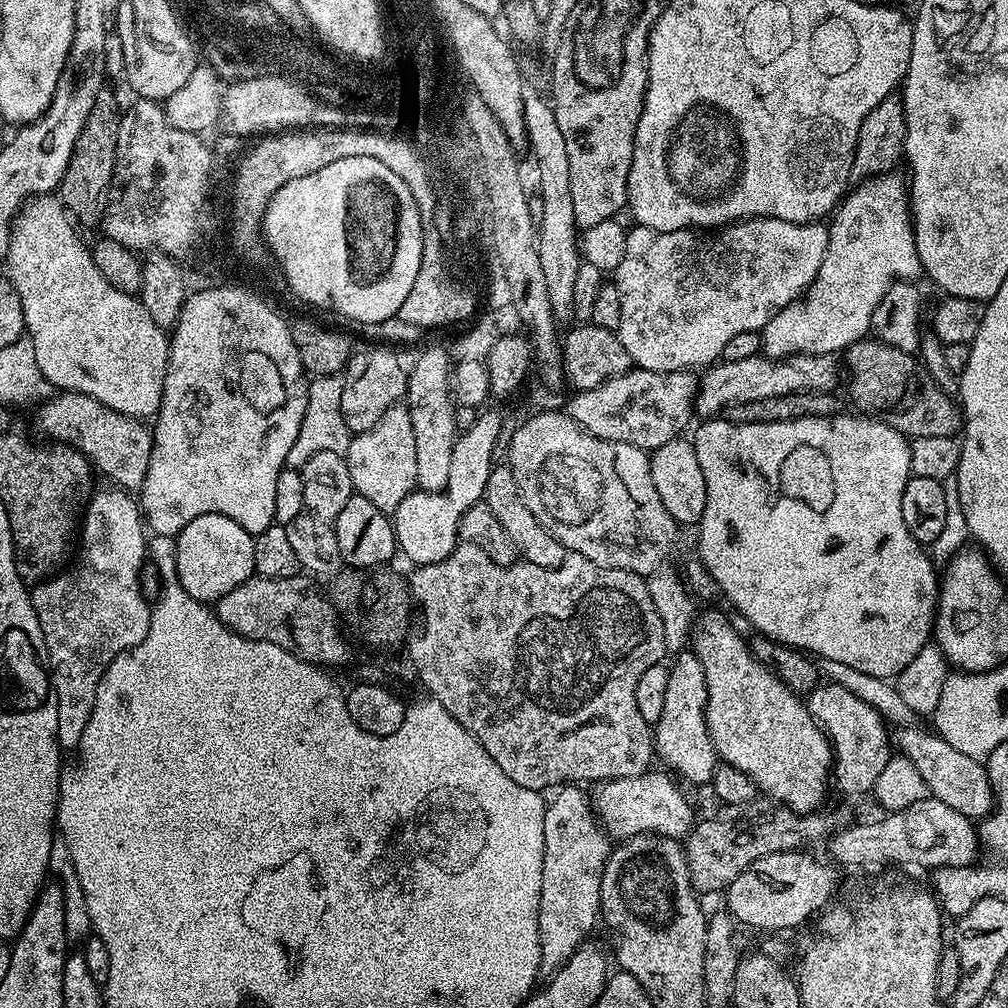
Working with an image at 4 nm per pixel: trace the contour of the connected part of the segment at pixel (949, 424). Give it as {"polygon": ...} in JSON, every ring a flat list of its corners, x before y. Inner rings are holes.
{"polygon":[[865,338,846,349,846,380,848,376,848,392,857,404,859,411,871,414,892,428,899,428,909,438,946,438,955,437,964,423,964,413,957,401,943,388,936,384,923,363,913,353,903,352,894,346,885,344,883,340]]}

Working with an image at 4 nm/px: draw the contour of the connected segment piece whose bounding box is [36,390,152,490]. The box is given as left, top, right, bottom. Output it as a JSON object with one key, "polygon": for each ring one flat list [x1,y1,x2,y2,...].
{"polygon":[[60,390,52,395,39,405,40,413,36,416,41,430,48,435,45,437,57,444,69,444,77,448,97,473,105,472,112,479,109,481,113,485,124,490,140,489,150,466,151,427,137,417,115,412,110,406,86,394]]}

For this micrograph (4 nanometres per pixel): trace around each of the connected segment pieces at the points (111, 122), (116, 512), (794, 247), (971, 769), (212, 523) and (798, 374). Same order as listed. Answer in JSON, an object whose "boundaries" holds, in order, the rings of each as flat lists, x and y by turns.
{"boundaries":[[[102,90,94,102,94,110,90,110,86,118,86,126,82,134,78,134,78,142,72,151,68,169,60,182,58,189,60,201,81,225,101,223,102,213,106,208,105,196,113,187,116,174,116,151,121,115,122,104,116,101,115,94]],[[107,486,93,491,82,512,82,531,78,536,78,555,67,570,51,580,43,580,31,589,34,614,38,614,38,635,52,677,52,689,58,706,58,742,61,749,79,749,82,730,92,713,96,687,110,662,127,648,146,638,152,610,149,597,140,593,140,578,146,564,146,525,140,505,127,491]],[[777,216,745,218,715,230,683,228,682,230,663,232,653,228,632,226,632,228,627,229,627,234,626,254,622,254,622,262,616,267,614,273,614,283,622,298,622,322,618,329,618,335,622,346,626,346,626,354,630,354,633,365,655,372,703,369,721,359,726,342,730,342,730,338,747,332,760,332,770,322,770,318,774,318,774,314,778,314,783,308,790,306,807,292,818,274,818,266,822,266,822,258,826,254,828,246,828,230,823,223,795,224,794,222,779,220]],[[904,726,895,733,894,744,902,751,903,759,909,760,922,774,926,782,930,796,940,799,953,810,958,810,969,818,983,818,992,811,994,797,992,795,992,783,988,780,987,767,981,761,967,757,959,750,954,750,949,742,936,734,935,731,926,732,921,726]],[[202,514,174,538,178,582,190,598,201,602,221,600,234,586,254,575,254,538,238,522,222,514]],[[757,354,750,358,713,363,703,373,705,376,699,377,694,405,695,415,700,418,716,418,733,404,745,404,762,398,785,396,791,392,827,393,829,391,827,388,834,387,836,379,839,376,841,379,842,376,841,365,839,368,836,360,835,355,801,354,787,357,787,360,773,360,763,354]]]}

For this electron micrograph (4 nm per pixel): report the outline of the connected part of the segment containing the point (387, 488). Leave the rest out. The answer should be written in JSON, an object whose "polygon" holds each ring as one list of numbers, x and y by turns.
{"polygon":[[403,403,390,406,370,430,355,433,349,442,349,450,346,455,350,466,350,478,352,479,352,491,362,498,370,498,378,510,392,514,399,503,417,487,416,475,418,474,418,454,414,454,414,422,410,422,410,414]]}

